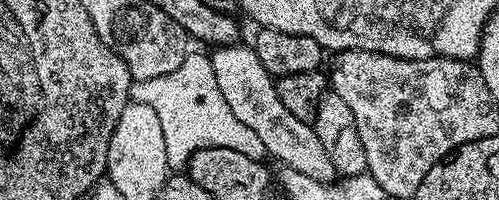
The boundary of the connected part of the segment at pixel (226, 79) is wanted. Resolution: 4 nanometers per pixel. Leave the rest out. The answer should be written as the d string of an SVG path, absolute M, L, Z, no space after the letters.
M243 45L220 46L212 49L209 54L213 64L213 76L217 76L217 88L221 88L221 96L225 96L225 104L229 104L233 116L237 116L237 120L241 120L241 124L245 124L248 128L253 128L253 132L257 132L261 144L265 144L268 155L272 159L275 157L276 163L289 168L297 168L297 172L303 173L304 176L313 176L313 180L321 180L328 184L334 183L337 173L333 160L329 160L329 155L325 152L325 147L321 145L321 140L317 140L314 125L297 120L297 116L293 116L293 112L289 112L289 108L285 108L285 104L281 104L281 96L277 96L275 87L276 79L265 68L265 64L261 64L261 60L257 60L255 49L250 45Z

